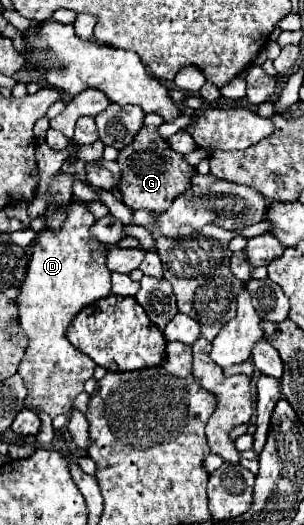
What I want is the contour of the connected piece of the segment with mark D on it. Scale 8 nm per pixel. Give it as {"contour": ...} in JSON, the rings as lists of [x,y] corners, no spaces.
{"contour":[[[75,199],[69,205],[67,219],[59,231],[39,233],[33,245],[27,281],[17,297],[21,329],[29,335],[27,351],[19,363],[19,375],[29,391],[25,407],[39,407],[51,417],[69,415],[73,411],[71,401],[83,391],[83,383],[93,377],[95,369],[95,361],[85,353],[79,353],[65,335],[75,313],[111,293],[111,271],[105,265],[107,251],[105,245],[89,233],[93,223],[95,217],[89,211],[89,205]]]}

